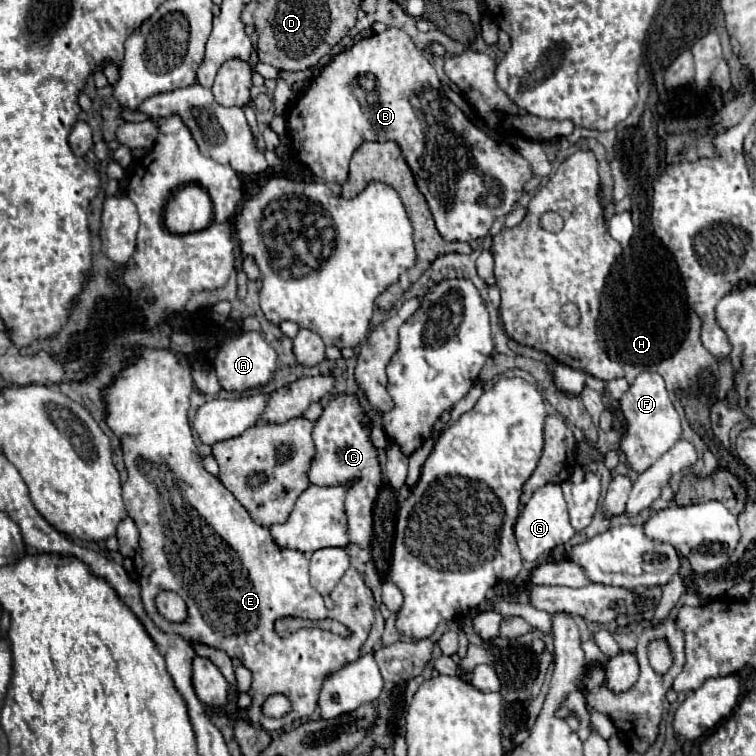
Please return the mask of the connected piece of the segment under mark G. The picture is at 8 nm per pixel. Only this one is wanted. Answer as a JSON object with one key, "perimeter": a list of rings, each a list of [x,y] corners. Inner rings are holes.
{"perimeter":[[[543,485],[533,493],[529,503],[523,507],[523,513],[519,515],[519,521],[515,525],[515,537],[519,543],[521,557],[527,561],[535,561],[541,553],[549,553],[553,547],[567,543],[575,535],[575,529],[569,523],[567,505],[561,493],[559,485]]]}

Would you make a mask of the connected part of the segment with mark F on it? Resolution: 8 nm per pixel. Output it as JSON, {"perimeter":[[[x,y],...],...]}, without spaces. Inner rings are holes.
{"perimeter":[[[641,373],[629,387],[629,391],[619,399],[619,403],[627,419],[627,435],[621,441],[621,451],[627,455],[629,465],[641,473],[679,441],[681,437],[679,413],[675,411],[671,397],[667,397],[665,381],[661,381],[659,373]]]}

